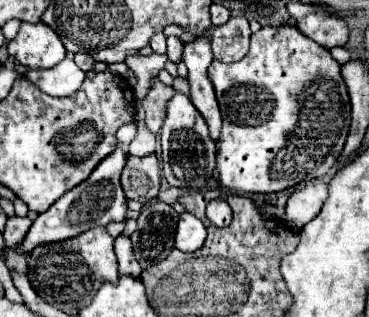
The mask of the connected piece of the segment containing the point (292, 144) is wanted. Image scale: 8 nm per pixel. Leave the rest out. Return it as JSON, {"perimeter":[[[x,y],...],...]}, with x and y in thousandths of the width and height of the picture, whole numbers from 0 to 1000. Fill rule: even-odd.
{"perimeter":[[[710,85],[705,98],[683,104],[678,117],[678,161],[656,192],[640,199],[602,199],[602,192],[575,192],[564,237],[575,249],[585,306],[591,306],[591,331],[602,350],[602,413],[596,413],[596,438],[591,438],[591,489],[585,489],[585,533],[596,539],[596,584],[623,596],[623,603],[661,603],[661,609],[737,609],[737,603],[764,603],[780,590],[797,590],[808,577],[840,571],[840,565],[862,565],[873,552],[889,546],[889,533],[911,514],[911,495],[921,489],[932,451],[938,451],[938,426],[943,426],[943,401],[949,401],[949,306],[943,306],[943,281],[938,262],[921,237],[921,205],[900,186],[894,161],[873,142],[862,142],[856,129],[835,123],[829,110],[818,110],[802,85]]]}

